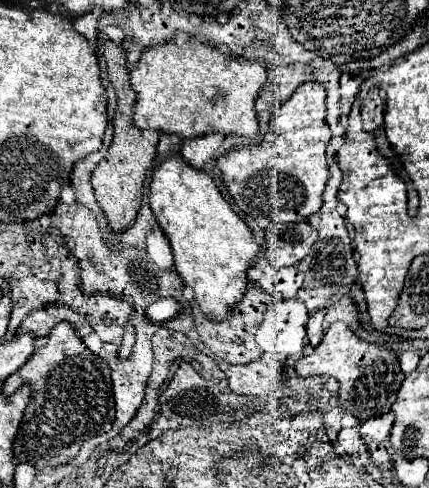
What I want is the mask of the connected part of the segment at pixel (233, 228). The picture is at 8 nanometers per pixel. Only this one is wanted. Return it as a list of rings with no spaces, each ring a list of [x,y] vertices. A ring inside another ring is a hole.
[[[171,154],[151,176],[149,204],[169,238],[175,270],[193,288],[199,308],[211,318],[221,320],[243,298],[247,288],[247,268],[257,258],[259,244],[249,226],[223,198],[213,178],[193,168],[181,154]]]

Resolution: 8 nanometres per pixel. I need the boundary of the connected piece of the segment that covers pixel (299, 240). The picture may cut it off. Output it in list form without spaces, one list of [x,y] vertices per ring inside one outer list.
[[[273,222],[265,230],[265,258],[275,266],[293,266],[299,260],[303,260],[313,242],[317,240],[317,230],[309,222],[297,222],[297,224],[279,224]]]

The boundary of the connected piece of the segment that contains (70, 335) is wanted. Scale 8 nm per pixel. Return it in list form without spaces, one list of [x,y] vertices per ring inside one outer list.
[[[59,322],[51,330],[45,344],[31,354],[27,364],[5,380],[3,392],[11,394],[21,386],[31,386],[31,402],[25,408],[15,440],[17,462],[29,462],[37,470],[67,464],[77,456],[85,440],[111,430],[115,420],[111,368],[83,344],[69,322]]]

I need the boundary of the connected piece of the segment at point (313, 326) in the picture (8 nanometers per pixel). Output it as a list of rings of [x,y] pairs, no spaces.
[[[313,314],[311,318],[309,318],[309,324],[307,324],[307,336],[309,336],[309,342],[315,346],[315,344],[319,344],[319,340],[321,340],[321,336],[323,336],[323,330],[321,330],[321,320],[319,318],[315,318],[317,314]]]

